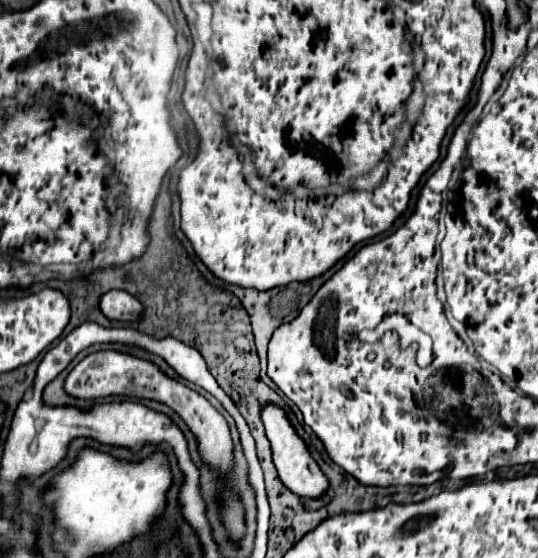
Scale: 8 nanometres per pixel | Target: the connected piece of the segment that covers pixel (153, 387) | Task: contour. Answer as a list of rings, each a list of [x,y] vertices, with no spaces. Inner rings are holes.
[[[95,351],[87,355],[83,361],[79,361],[73,371],[69,373],[65,381],[67,393],[83,399],[99,399],[99,397],[109,397],[109,395],[127,395],[127,397],[147,397],[161,401],[175,409],[189,429],[195,433],[197,443],[199,443],[199,453],[205,463],[211,463],[219,467],[221,471],[227,471],[231,467],[231,437],[229,437],[229,427],[227,421],[209,405],[205,397],[183,385],[181,381],[165,375],[153,361],[141,359],[129,353],[121,351]]]

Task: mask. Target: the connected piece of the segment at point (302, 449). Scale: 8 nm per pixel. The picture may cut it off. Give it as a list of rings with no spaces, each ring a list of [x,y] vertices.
[[[267,403],[263,405],[261,409],[261,421],[265,425],[265,433],[267,433],[267,439],[271,441],[271,451],[273,451],[273,461],[275,461],[275,467],[279,471],[279,479],[283,481],[285,487],[289,487],[295,495],[301,495],[301,497],[321,497],[329,483],[327,483],[327,477],[321,473],[319,465],[313,461],[305,441],[297,435],[295,427],[289,423],[289,417],[287,417],[287,411],[275,403]]]

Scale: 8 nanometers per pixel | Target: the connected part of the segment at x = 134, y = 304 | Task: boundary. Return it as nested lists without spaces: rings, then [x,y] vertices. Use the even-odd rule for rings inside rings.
[[[113,289],[101,297],[99,309],[109,319],[133,321],[141,315],[141,303],[137,301],[137,297],[129,295],[127,291],[117,291],[117,289]]]

